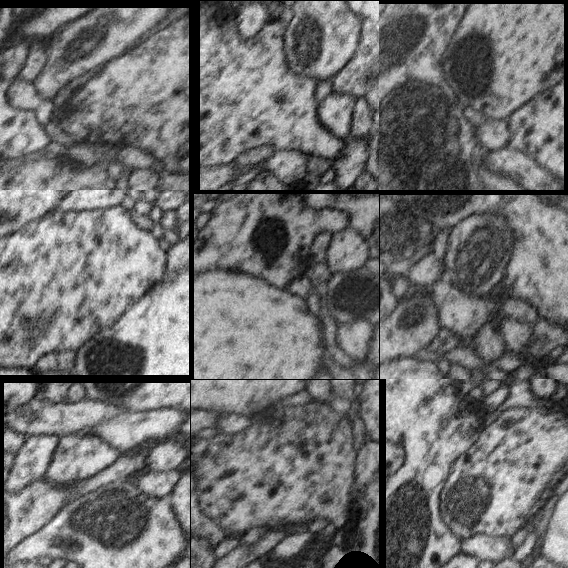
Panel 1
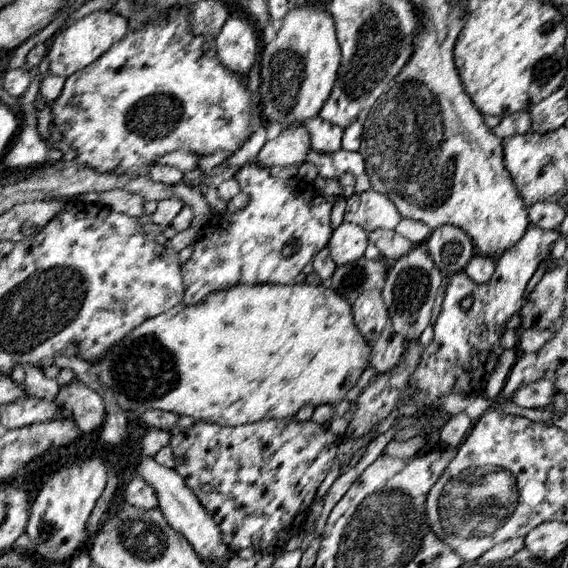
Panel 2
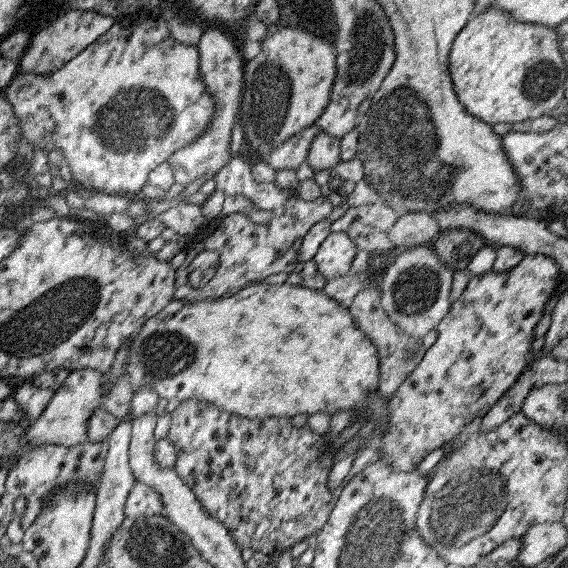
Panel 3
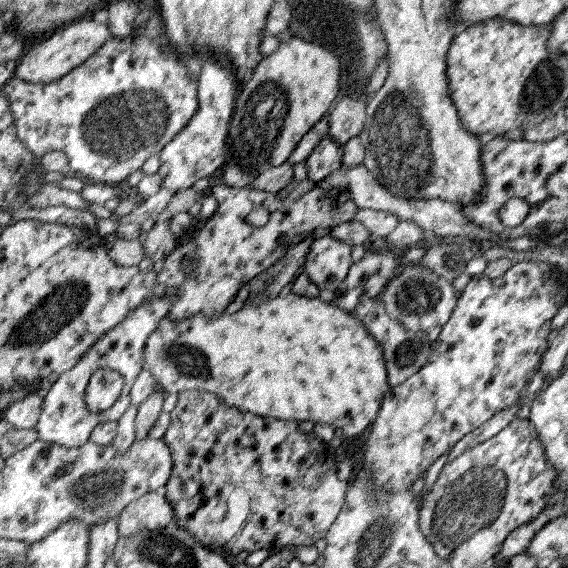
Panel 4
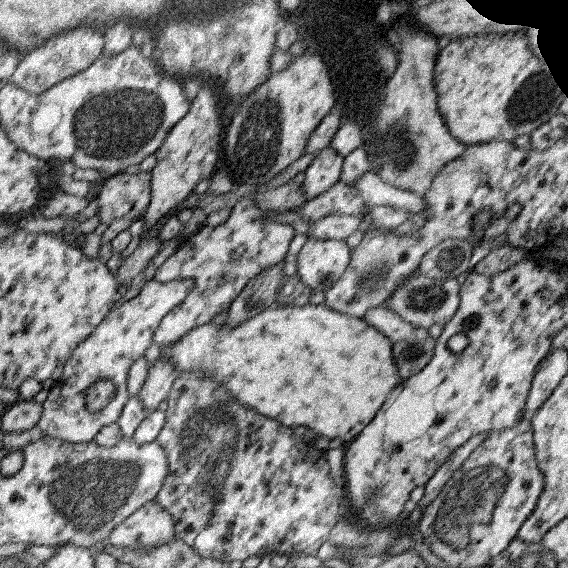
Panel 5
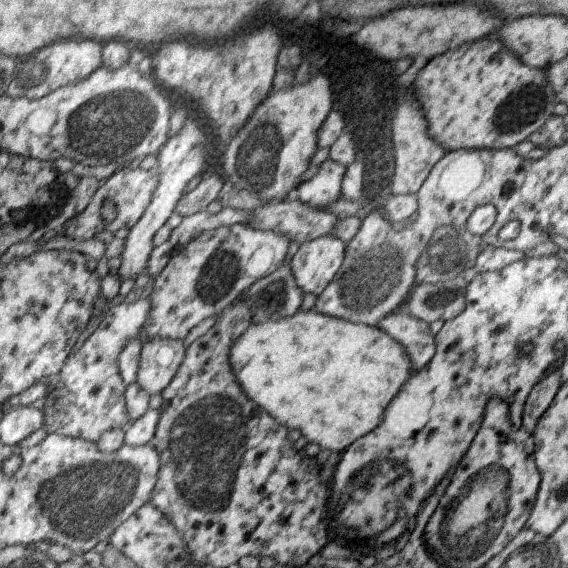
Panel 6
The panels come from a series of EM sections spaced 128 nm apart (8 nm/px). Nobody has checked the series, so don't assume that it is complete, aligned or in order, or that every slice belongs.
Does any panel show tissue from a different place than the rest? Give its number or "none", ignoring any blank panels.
none

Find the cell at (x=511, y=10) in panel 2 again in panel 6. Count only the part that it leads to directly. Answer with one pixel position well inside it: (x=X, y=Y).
(x=478, y=96)

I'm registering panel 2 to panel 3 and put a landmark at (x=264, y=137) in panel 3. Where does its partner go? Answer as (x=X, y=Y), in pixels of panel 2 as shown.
(x=272, y=135)

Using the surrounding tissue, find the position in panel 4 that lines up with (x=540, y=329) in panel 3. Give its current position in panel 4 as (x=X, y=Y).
(x=544, y=331)

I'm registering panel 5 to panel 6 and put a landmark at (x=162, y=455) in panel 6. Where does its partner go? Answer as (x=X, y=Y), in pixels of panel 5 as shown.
(x=162, y=455)

